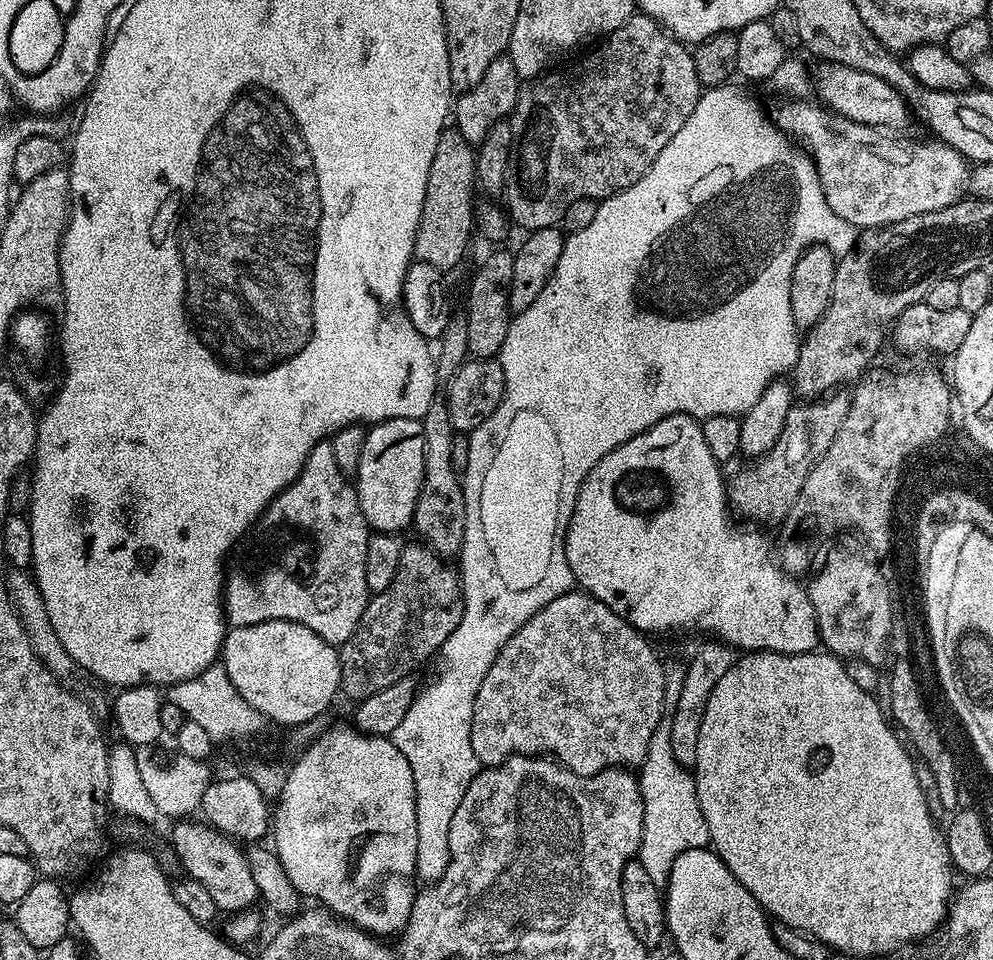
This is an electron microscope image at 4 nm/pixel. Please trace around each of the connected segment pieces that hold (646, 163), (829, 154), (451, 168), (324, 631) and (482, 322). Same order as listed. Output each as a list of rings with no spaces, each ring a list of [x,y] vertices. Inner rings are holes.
[[[633,14],[625,24],[618,26],[618,30],[603,37],[597,44],[600,45],[577,68],[568,68],[565,72],[552,70],[547,74],[529,79],[521,87],[516,99],[516,106],[512,109],[510,120],[512,138],[515,141],[514,159],[508,165],[508,176],[504,180],[502,201],[504,200],[505,206],[503,204],[503,207],[506,209],[511,223],[516,226],[521,224],[524,230],[551,228],[559,225],[566,214],[566,206],[570,206],[570,202],[574,202],[578,198],[590,198],[599,202],[607,200],[615,192],[623,192],[625,188],[634,186],[634,182],[638,182],[638,178],[642,178],[642,174],[646,174],[646,170],[650,170],[654,158],[658,158],[658,154],[662,154],[666,142],[670,142],[670,138],[674,138],[674,134],[678,134],[678,130],[682,130],[686,118],[690,118],[690,114],[694,114],[694,106],[700,100],[702,85],[698,78],[698,70],[694,70],[694,58],[691,51],[654,18],[643,14]]]
[[[808,98],[785,100],[788,101],[774,115],[776,127],[793,141],[799,142],[803,151],[812,157],[830,210],[834,210],[838,218],[846,218],[846,222],[850,222],[857,230],[875,230],[906,218],[914,218],[918,214],[930,214],[934,210],[957,204],[965,195],[970,164],[961,152],[950,145],[942,144],[935,138],[915,140],[912,136],[904,136],[908,134],[897,134],[887,128],[875,128],[847,120],[845,116],[837,116],[819,103],[811,104]]]
[[[454,126],[445,127],[444,131],[440,133],[438,138],[438,146],[434,146],[434,159],[430,162],[430,174],[426,178],[426,198],[422,202],[422,218],[418,218],[418,230],[416,231],[416,241],[412,247],[414,256],[416,260],[421,260],[426,262],[430,266],[441,270],[449,270],[464,255],[468,252],[468,239],[474,236],[474,223],[473,223],[473,209],[474,209],[474,199],[472,200],[472,195],[478,192],[478,185],[476,182],[476,148],[470,142],[466,142],[466,138],[462,138],[462,134]]]
[[[321,442],[316,444],[314,450],[310,450],[310,454],[306,458],[298,478],[294,478],[294,482],[290,482],[290,486],[286,486],[269,502],[268,507],[264,509],[264,513],[262,513],[259,520],[252,525],[250,529],[252,545],[248,548],[248,557],[245,560],[229,559],[227,561],[222,589],[222,607],[225,621],[233,628],[254,626],[258,622],[270,622],[271,620],[298,622],[302,626],[314,630],[314,634],[318,634],[318,638],[322,638],[330,645],[339,646],[345,644],[354,634],[354,630],[358,630],[360,619],[370,599],[370,593],[366,586],[366,546],[368,545],[369,535],[370,529],[366,518],[362,514],[362,506],[358,506],[355,483],[345,476],[342,470],[338,470],[338,462],[334,459],[334,450],[331,443]]]
[[[492,250],[480,264],[480,269],[472,276],[468,284],[468,297],[464,300],[462,315],[466,322],[466,342],[468,351],[477,360],[491,360],[499,357],[502,342],[506,342],[506,334],[510,323],[508,307],[508,291],[514,278],[513,253]]]

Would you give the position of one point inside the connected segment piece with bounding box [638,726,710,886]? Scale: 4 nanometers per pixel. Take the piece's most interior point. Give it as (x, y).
(673, 823)

